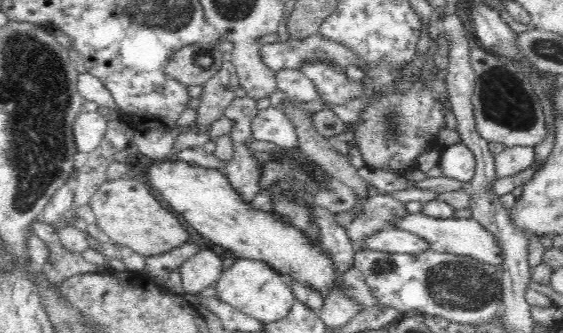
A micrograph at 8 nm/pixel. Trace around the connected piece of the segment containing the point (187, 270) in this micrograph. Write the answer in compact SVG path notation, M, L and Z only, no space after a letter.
M210 248L199 250L189 256L181 266L182 288L185 293L197 295L204 288L215 284L223 272L223 259L213 253Z

